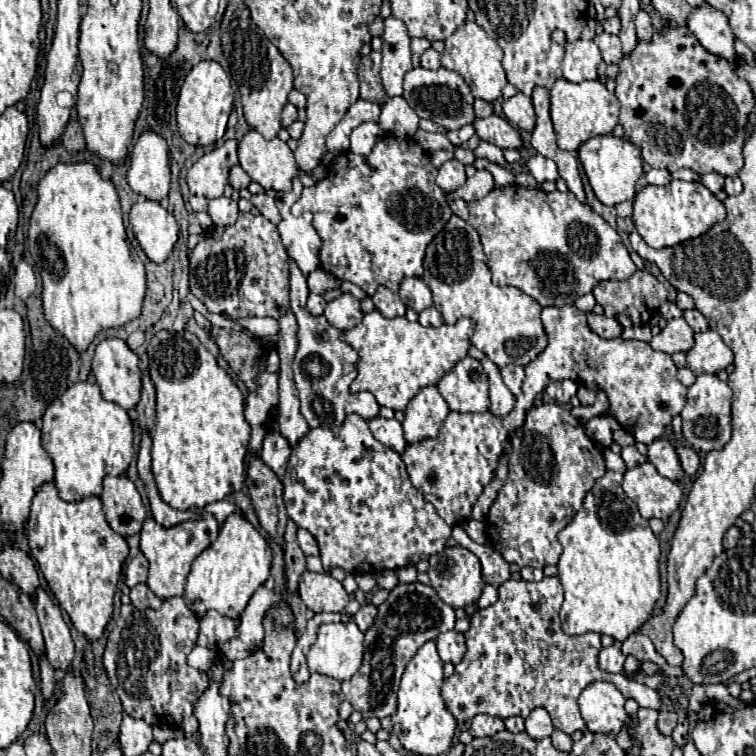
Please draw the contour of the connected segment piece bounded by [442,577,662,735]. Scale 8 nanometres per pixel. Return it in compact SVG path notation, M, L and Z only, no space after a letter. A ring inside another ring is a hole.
M544 577L538 583L524 581L524 579L520 579L520 581L508 579L506 583L500 585L498 601L486 609L480 609L476 615L472 615L470 629L464 633L468 651L466 651L464 659L456 665L454 675L448 677L442 685L442 697L446 701L446 707L452 711L452 715L456 717L458 723L466 723L478 713L486 713L486 715L500 717L500 719L508 719L512 715L526 717L532 709L544 707L550 713L554 727L572 735L578 729L580 731L586 729L576 701L578 701L580 693L594 681L614 683L626 699L628 697L636 699L640 707L648 707L648 709L656 709L656 711L662 709L662 699L660 699L658 691L654 691L642 683L630 681L624 675L606 673L598 667L598 651L602 649L598 633L586 633L586 635L572 637L560 629L558 613L560 613L562 601L564 601L564 591L562 591L558 577ZM524 663L530 665L530 671L524 667Z

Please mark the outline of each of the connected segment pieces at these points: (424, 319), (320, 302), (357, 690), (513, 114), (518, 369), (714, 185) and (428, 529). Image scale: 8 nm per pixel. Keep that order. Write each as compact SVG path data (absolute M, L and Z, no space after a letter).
M435 307L422 311L418 316L418 321L424 327L427 327L428 323L434 327L439 327L443 324L442 316Z
M310 293L310 295L308 295L308 303L306 303L308 313L312 313L312 315L322 315L324 309L326 309L326 305L328 305L328 303L324 301L322 295L316 295L316 293Z
M410 583L410 585L396 585L388 599L378 607L378 617L374 625L366 631L364 639L364 663L360 671L348 679L342 681L342 693L352 703L356 711L362 713L364 719L368 717L390 717L396 713L396 693L400 685L400 677L404 673L404 667L414 657L420 645L424 645L430 639L436 639L440 633L446 633L454 629L454 609L446 605L432 587L422 583Z
M518 93L518 95L510 97L510 99L506 99L502 109L504 109L506 119L512 125L516 125L518 129L524 129L524 131L534 129L536 113L534 113L534 107L532 107L532 99L526 97L524 93Z
M510 363L510 365L506 365L504 369L502 369L502 379L504 379L504 383L506 383L506 387L514 393L514 395L518 395L518 393L522 393L522 381L524 381L524 367L522 365L514 365L514 363Z
M706 173L700 177L700 183L706 185L712 193L718 193L724 187L724 177L718 173Z
M356 413L348 415L340 429L312 429L292 449L282 483L288 517L314 535L326 571L342 567L348 573L378 573L416 565L420 559L440 553L452 533L452 527L442 521L434 505L424 501L422 493L410 483L402 457L376 441L366 421Z

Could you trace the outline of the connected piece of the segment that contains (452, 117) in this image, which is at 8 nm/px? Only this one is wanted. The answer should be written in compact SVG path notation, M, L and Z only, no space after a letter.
M424 67L408 71L404 77L404 95L402 97L418 113L420 119L430 119L430 121L442 125L446 131L460 129L474 121L474 109L472 109L474 95L470 93L470 87L458 73L448 71L444 67L440 67L436 71L430 71Z

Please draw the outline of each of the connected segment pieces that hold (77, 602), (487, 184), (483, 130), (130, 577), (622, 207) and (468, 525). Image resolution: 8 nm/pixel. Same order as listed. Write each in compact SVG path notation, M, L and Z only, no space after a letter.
M46 483L32 501L26 535L30 553L58 605L88 641L98 641L112 619L116 585L128 557L128 543L106 523L100 499L88 497L80 503L66 503L58 497L54 483Z
M478 169L474 177L470 177L460 189L456 189L454 193L448 195L448 199L458 199L462 197L464 201L476 201L476 199L482 199L486 197L490 191L494 189L494 179L492 179L492 173L486 171L486 169Z
M490 115L486 119L476 119L474 129L482 141L494 143L500 149L522 149L520 133L506 119L498 117L498 115Z
M138 553L128 565L126 565L126 585L134 587L138 583L146 583L148 577L148 559Z
M624 201L624 203L620 203L620 205L616 207L616 211L618 211L618 217L626 219L630 231L634 231L634 221L632 221L632 201Z
M468 519L468 521L462 521L460 527L468 533L468 537L480 545L486 545L488 543L488 535L486 535L486 525L482 521L474 521L474 519Z

